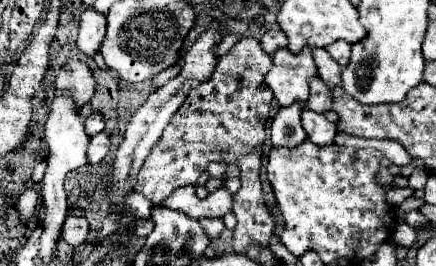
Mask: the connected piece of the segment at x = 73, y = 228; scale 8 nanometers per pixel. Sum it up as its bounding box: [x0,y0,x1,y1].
[61,215,89,247]

